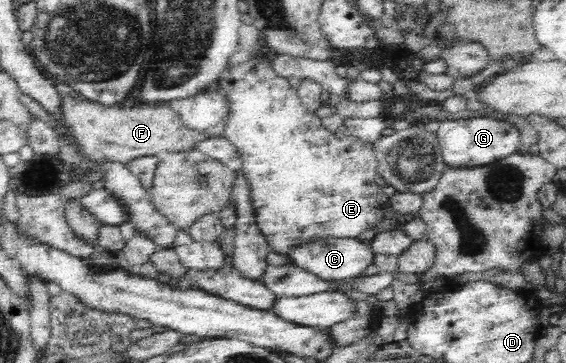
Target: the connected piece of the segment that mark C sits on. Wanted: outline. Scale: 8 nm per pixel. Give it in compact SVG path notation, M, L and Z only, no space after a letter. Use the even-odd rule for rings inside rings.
M320 239L304 243L293 248L287 256L293 265L306 270L324 280L346 280L357 278L366 270L367 266L374 264L371 244L364 244L359 239Z

